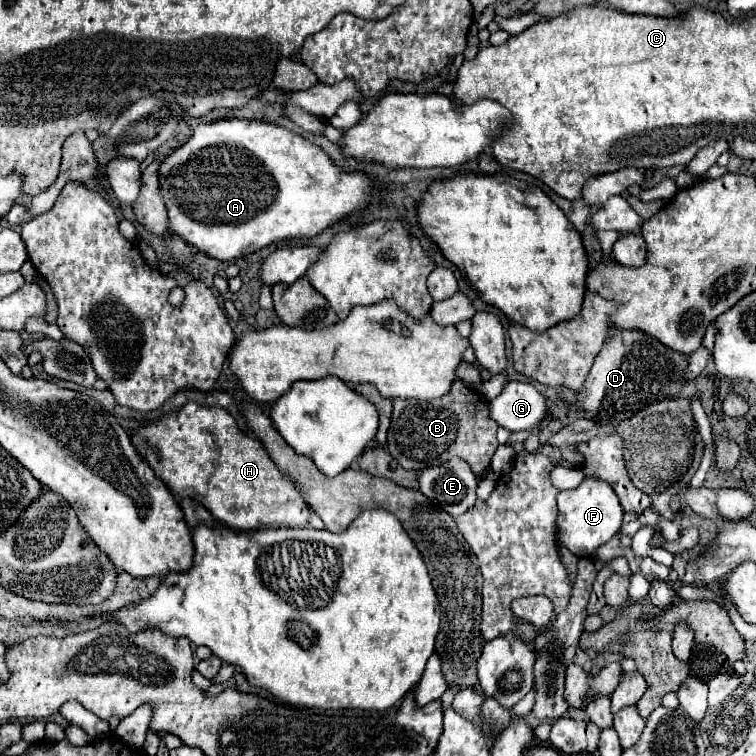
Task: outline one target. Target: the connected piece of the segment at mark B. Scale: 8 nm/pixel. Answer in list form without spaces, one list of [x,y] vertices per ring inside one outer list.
[[[453,380],[451,390],[435,400],[403,400],[393,398],[393,422],[389,428],[387,450],[407,470],[421,472],[429,466],[441,466],[453,456],[465,460],[473,474],[483,476],[491,456],[497,450],[497,422],[489,418],[489,404],[475,390],[469,390],[461,380]]]

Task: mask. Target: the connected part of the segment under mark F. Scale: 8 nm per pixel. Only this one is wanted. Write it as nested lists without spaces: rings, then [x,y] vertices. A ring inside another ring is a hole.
[[[585,478],[575,490],[563,490],[557,496],[559,516],[557,516],[557,528],[559,528],[559,542],[569,552],[577,556],[591,556],[599,546],[609,542],[613,536],[617,536],[621,522],[623,522],[623,508],[619,504],[617,494],[609,484],[597,478]]]

